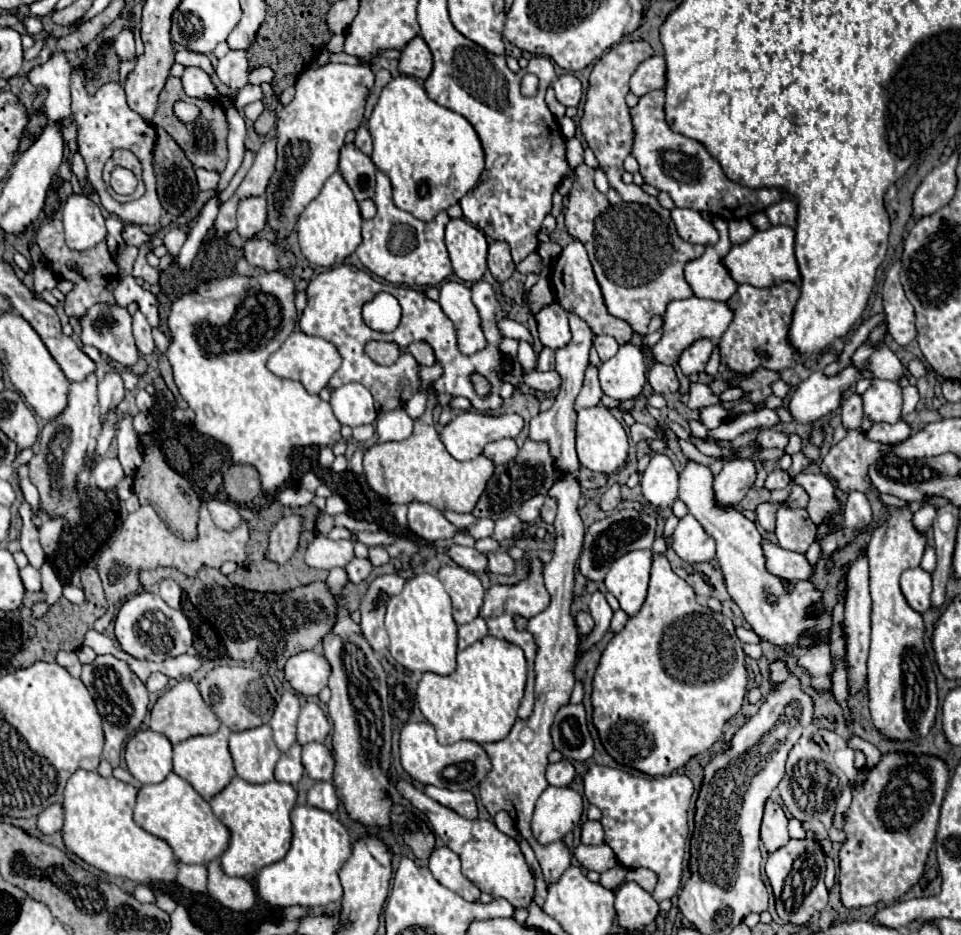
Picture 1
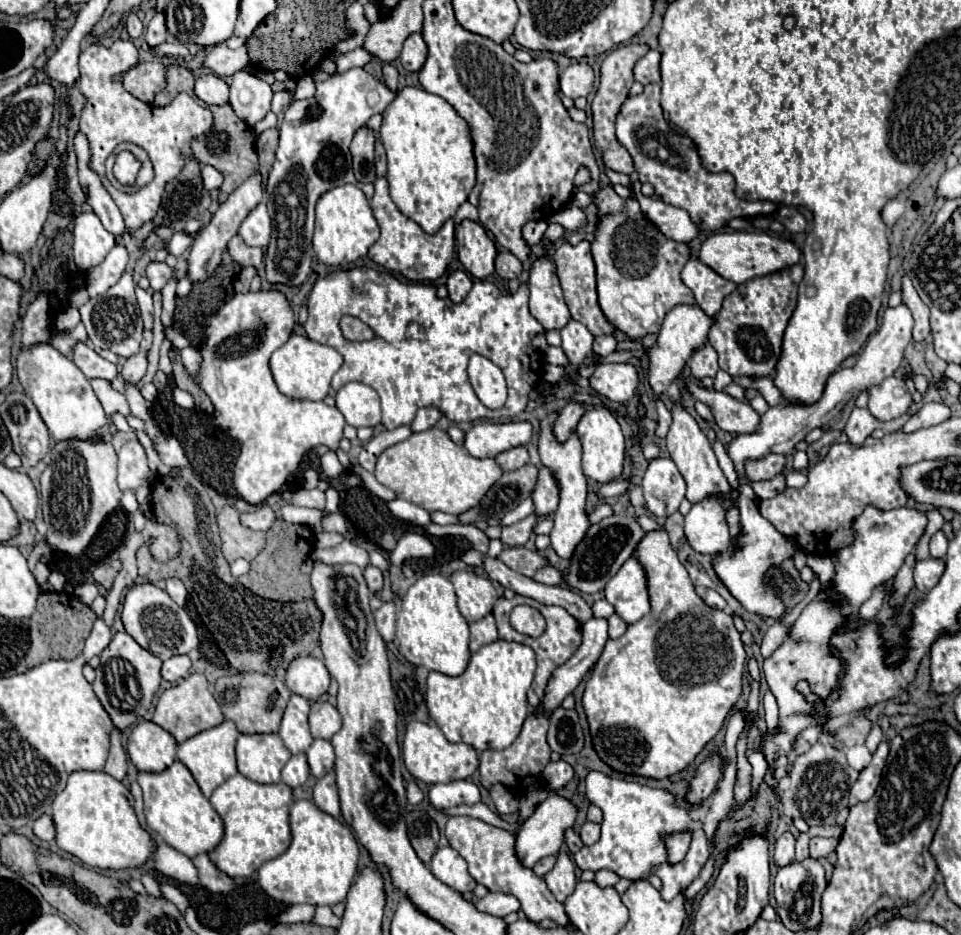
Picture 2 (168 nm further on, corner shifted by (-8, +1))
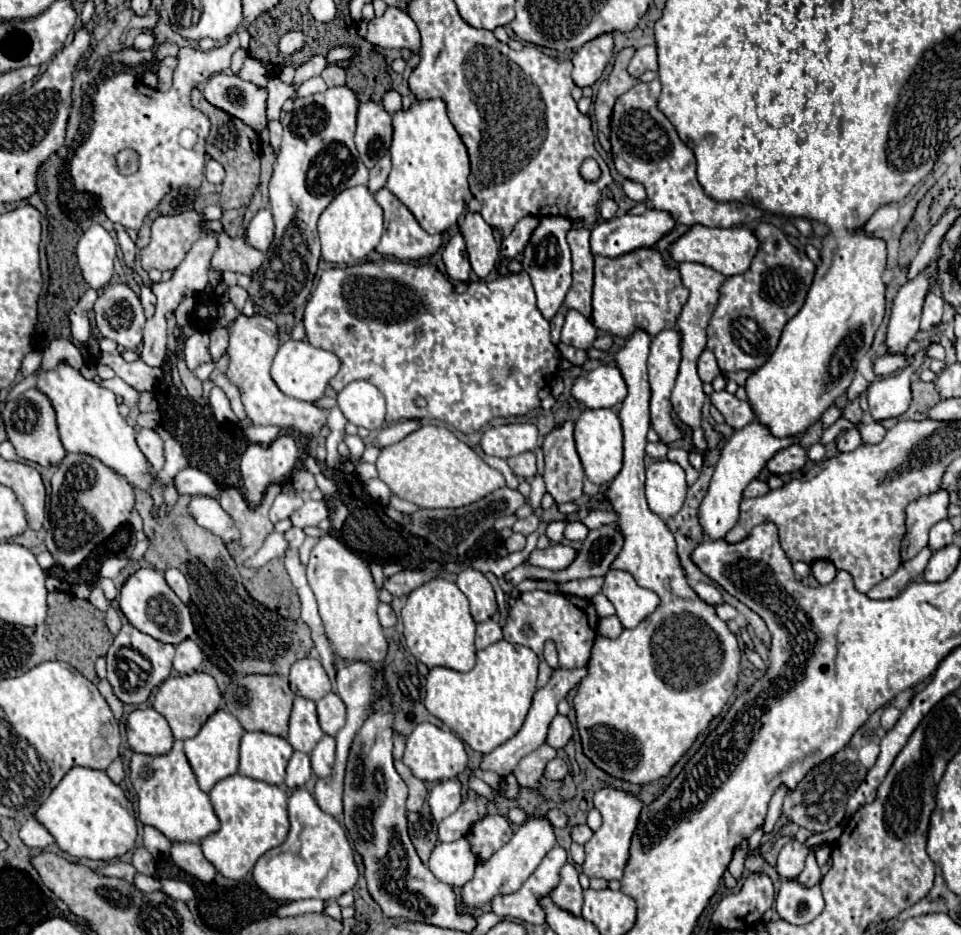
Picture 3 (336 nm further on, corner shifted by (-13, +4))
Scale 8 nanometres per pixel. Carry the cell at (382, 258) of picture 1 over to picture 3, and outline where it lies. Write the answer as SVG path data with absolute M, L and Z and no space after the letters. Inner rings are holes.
M388 188L378 190L374 194L374 198L382 206L382 210L384 210L384 234L382 234L380 244L376 246L376 252L380 252L384 256L394 256L398 260L420 260L420 258L426 258L426 256L434 254L440 248L442 236L424 232L420 228L420 224L416 222L414 214Z

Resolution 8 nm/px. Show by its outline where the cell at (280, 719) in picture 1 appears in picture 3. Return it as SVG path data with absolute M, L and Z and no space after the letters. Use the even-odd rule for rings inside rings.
M296 698L290 716L290 734L288 734L288 742L292 744L292 748L310 754L322 736L324 732L318 724L316 704L308 698Z

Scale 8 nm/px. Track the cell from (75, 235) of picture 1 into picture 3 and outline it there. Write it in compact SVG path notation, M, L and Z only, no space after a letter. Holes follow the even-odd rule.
M92 224L90 230L82 234L76 246L76 256L82 278L90 288L102 290L110 284L114 274L116 242L100 224Z

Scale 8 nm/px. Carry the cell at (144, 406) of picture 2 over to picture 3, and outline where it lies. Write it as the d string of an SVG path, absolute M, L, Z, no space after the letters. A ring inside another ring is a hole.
M102 354L102 358L98 360L102 364L108 364L116 376L120 376L126 384L130 384L132 388L140 390L140 392L152 392L156 386L156 378L162 374L160 368L152 368L148 364L144 364L142 360L138 362L126 362L120 354L112 356L112 354Z

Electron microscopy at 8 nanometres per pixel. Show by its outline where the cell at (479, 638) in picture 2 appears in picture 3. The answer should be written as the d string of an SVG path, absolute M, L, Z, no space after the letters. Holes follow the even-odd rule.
M494 618L480 622L478 630L476 630L476 650L484 650L486 646L494 644L502 640L502 628L498 626L498 622Z

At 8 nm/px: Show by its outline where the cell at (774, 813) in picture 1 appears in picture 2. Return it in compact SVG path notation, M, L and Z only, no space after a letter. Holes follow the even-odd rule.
M785 831L775 843L775 863L783 867L793 859L795 859L795 837L791 831Z

